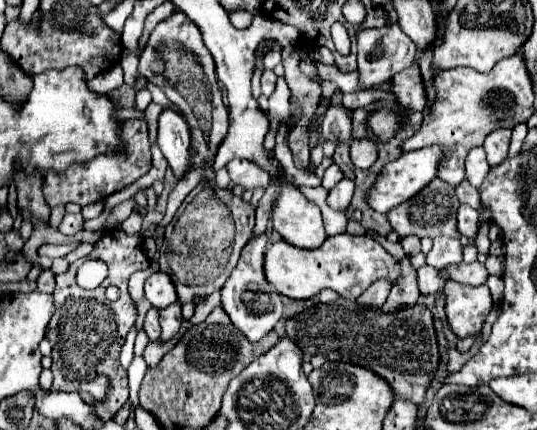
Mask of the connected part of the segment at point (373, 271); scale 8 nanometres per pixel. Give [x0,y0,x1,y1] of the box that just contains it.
[265,234,401,300]

